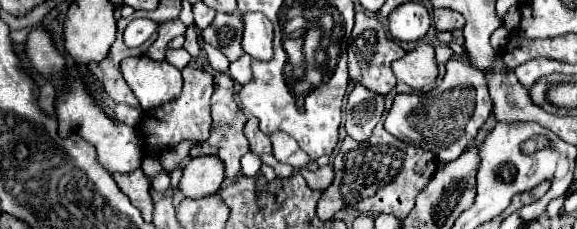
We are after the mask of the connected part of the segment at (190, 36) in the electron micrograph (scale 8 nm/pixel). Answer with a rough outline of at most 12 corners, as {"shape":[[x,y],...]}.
{"shape":[[189,26],[183,46],[195,60],[201,54],[197,28]]}

